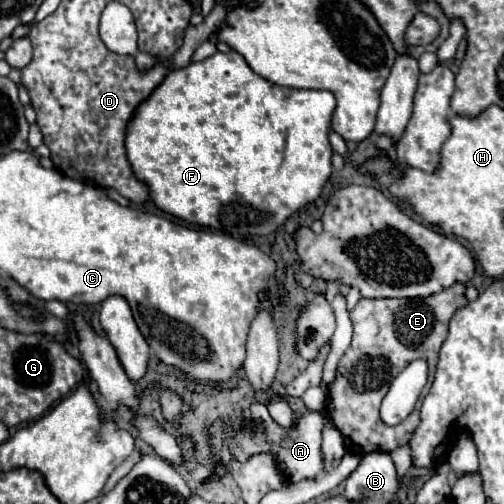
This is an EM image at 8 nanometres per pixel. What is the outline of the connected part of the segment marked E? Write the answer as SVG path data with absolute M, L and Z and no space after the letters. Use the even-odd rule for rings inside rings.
M455 283L425 299L359 299L351 311L353 341L339 359L337 377L329 385L327 397L327 415L345 441L357 445L363 453L391 453L409 441L419 425L419 407L403 423L389 427L379 417L381 399L391 381L411 361L425 359L429 371L435 371L439 349L447 337L447 325L463 305L467 305L463 283Z

